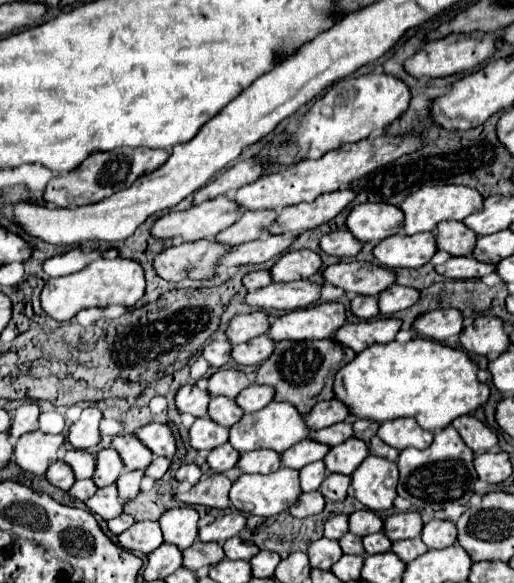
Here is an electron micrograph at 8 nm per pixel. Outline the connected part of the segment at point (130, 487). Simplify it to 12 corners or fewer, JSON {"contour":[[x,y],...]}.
{"contour":[[123,472],[115,486],[123,502],[139,494],[143,472]]}

